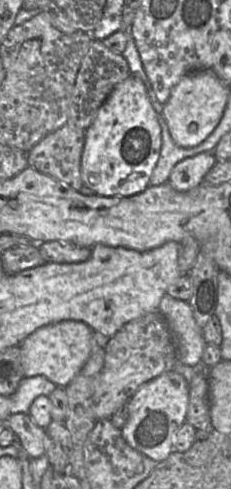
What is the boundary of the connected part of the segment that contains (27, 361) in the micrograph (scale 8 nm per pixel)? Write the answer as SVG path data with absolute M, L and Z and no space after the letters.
M66 320L39 328L19 345L24 376L42 375L58 387L65 388L84 367L96 340L94 331L82 321Z

